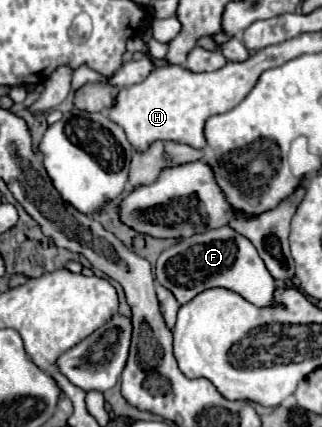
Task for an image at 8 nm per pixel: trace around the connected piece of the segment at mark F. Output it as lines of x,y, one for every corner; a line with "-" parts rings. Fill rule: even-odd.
231,227
209,229
205,233
177,239
169,249
159,255
155,263
155,279
175,295
179,305
191,301
197,293
205,289
225,287
239,293
253,305
265,307
271,305
275,289
275,279
265,269
253,243

